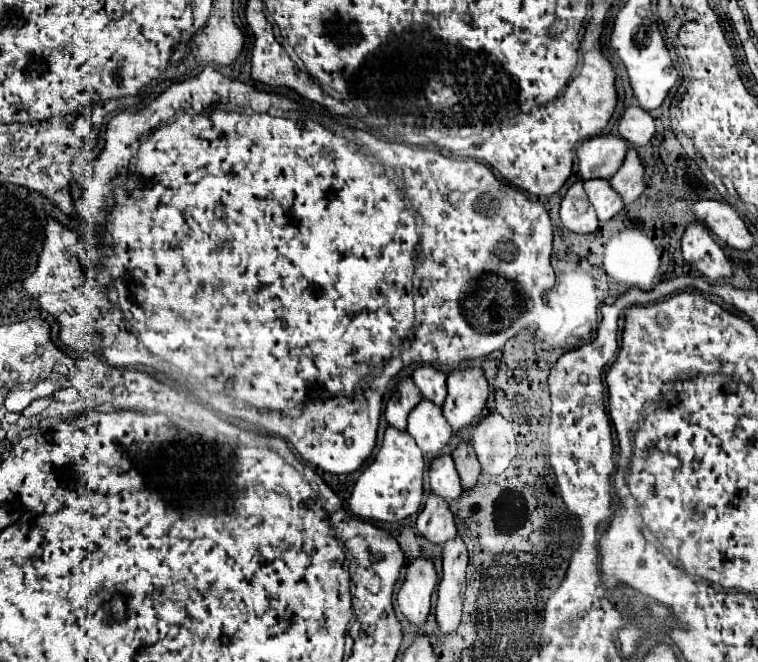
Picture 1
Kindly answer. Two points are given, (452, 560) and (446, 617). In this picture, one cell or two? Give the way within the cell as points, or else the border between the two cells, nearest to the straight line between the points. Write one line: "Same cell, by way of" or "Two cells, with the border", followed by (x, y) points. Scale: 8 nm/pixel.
Same cell, by way of (450, 588)

